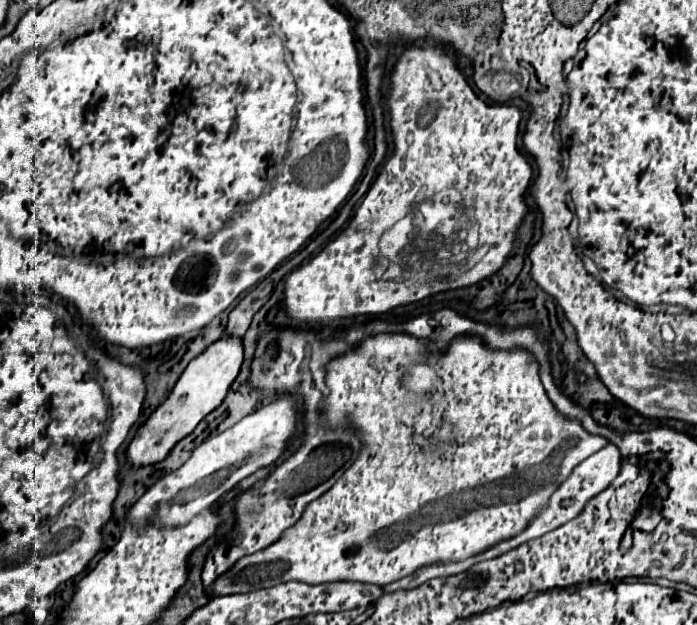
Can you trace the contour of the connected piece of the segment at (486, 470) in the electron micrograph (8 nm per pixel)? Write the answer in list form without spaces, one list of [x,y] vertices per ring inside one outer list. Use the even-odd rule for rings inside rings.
[[[407,333],[365,335],[361,339],[361,343],[355,345],[357,349],[347,349],[345,353],[337,355],[335,359],[331,359],[325,365],[325,385],[327,385],[329,393],[321,401],[319,423],[325,429],[327,427],[329,429],[349,429],[349,427],[357,429],[357,433],[363,441],[359,457],[329,491],[325,491],[321,497],[317,497],[315,501],[311,501],[305,507],[301,519],[295,525],[291,525],[289,529],[285,529],[281,539],[277,539],[275,543],[271,543],[269,547],[265,547],[257,553],[245,555],[229,571],[219,575],[215,579],[215,583],[211,585],[211,593],[215,597],[233,595],[233,593],[249,593],[249,591],[255,591],[261,587],[275,587],[279,583],[289,583],[289,581],[299,581],[299,583],[309,583],[309,585],[335,583],[335,581],[361,581],[361,583],[373,583],[373,585],[383,587],[383,585],[389,585],[391,581],[403,579],[405,575],[411,575],[413,571],[433,565],[433,563],[453,563],[453,561],[469,559],[469,557],[479,555],[479,553],[487,551],[489,547],[495,547],[497,543],[503,543],[503,541],[519,535],[521,531],[525,531],[529,527],[529,523],[547,507],[551,495],[569,477],[569,473],[589,455],[593,455],[599,449],[603,449],[605,445],[609,445],[609,441],[605,437],[585,431],[579,419],[569,419],[567,415],[557,411],[557,407],[547,397],[547,391],[539,379],[539,363],[529,349],[523,349],[523,347],[515,347],[509,351],[493,349],[483,341],[483,337],[469,335],[469,333],[453,337],[449,341],[449,347],[445,353],[429,354],[427,347],[430,343],[431,341],[428,339],[416,339]],[[347,415],[353,415],[353,425],[347,421]]]

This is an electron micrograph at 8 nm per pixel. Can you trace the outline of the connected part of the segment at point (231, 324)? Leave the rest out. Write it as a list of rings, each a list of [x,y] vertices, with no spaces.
[[[241,301],[229,315],[224,335],[237,335],[243,337],[249,329],[252,319],[256,313],[247,313],[247,301]]]

